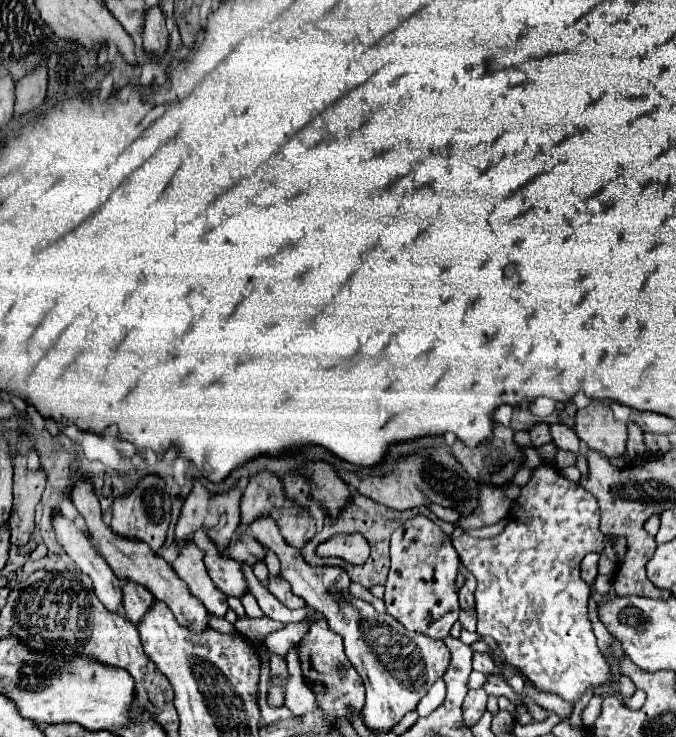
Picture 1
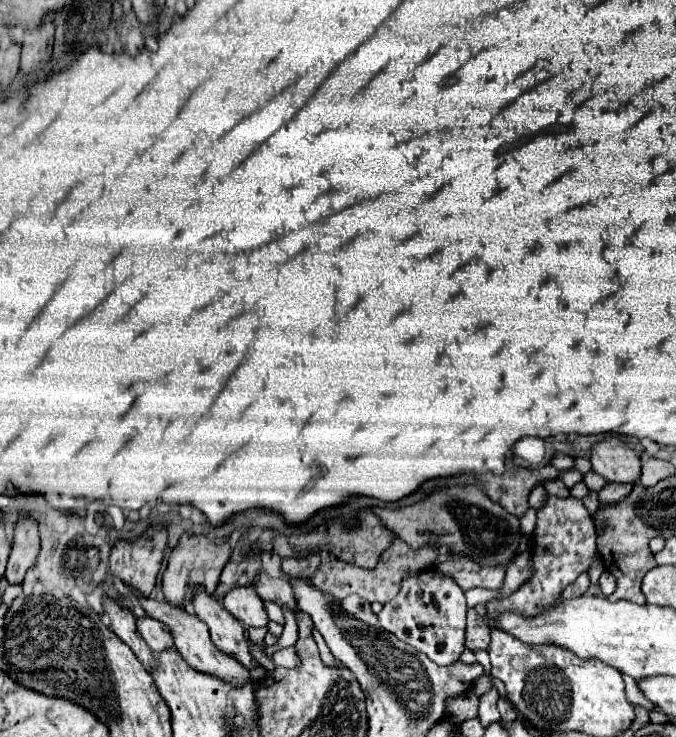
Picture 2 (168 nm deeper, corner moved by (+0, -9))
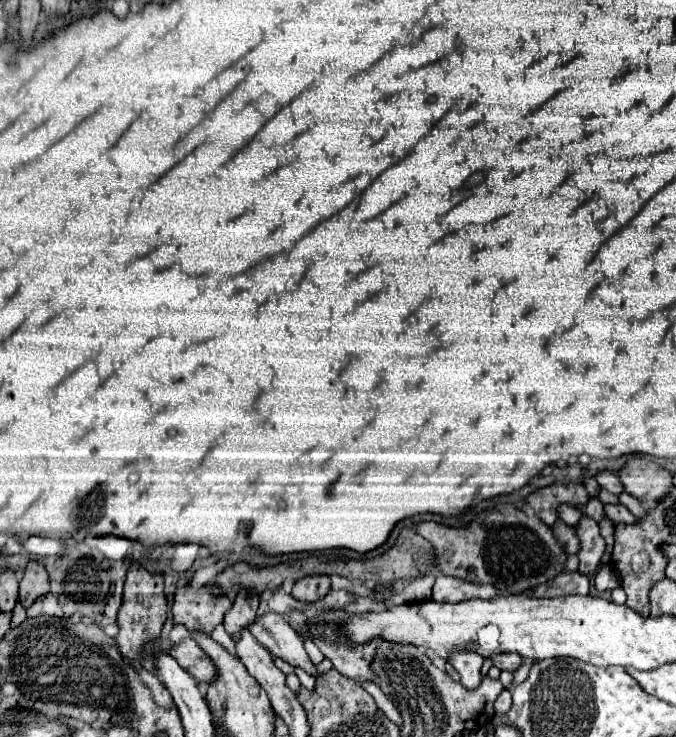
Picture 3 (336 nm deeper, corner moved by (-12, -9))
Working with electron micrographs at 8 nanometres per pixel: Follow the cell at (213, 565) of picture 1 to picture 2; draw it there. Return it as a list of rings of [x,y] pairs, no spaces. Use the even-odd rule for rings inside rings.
[[[236,587],[236,591],[228,591],[228,595],[222,599],[222,605],[248,627],[266,627],[268,623],[262,599],[256,595],[254,587]]]

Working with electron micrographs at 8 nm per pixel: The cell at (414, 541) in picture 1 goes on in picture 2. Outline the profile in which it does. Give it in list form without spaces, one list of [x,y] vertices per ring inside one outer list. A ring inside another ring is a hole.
[[[432,567],[414,573],[408,571],[400,583],[398,595],[390,603],[384,603],[384,609],[378,613],[378,621],[382,629],[390,631],[414,649],[426,653],[436,665],[452,665],[456,659],[460,659],[460,653],[464,649],[464,591],[450,575],[438,573]]]

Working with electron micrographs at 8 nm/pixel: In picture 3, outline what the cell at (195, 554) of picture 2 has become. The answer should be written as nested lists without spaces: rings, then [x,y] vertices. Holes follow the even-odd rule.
[[[210,585],[190,591],[190,587],[180,587],[174,597],[172,615],[174,623],[184,625],[188,631],[212,633],[216,625],[222,623],[224,613],[232,607],[226,597],[214,597]]]

